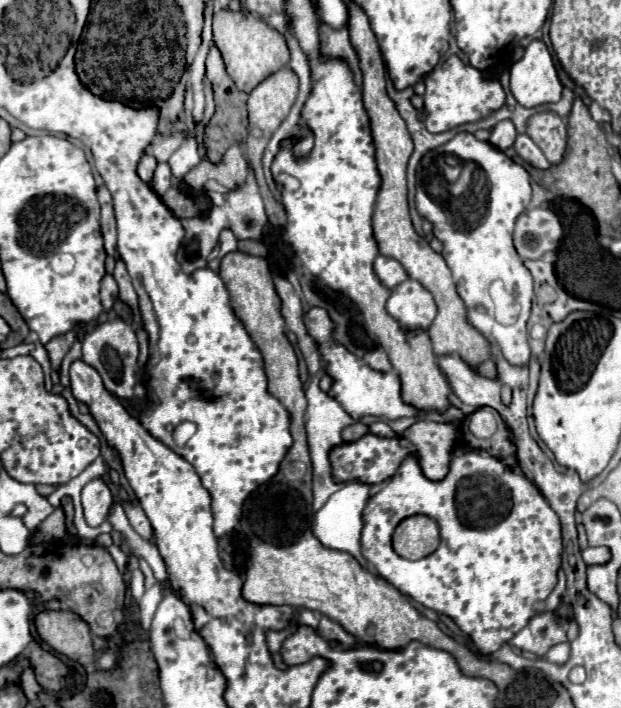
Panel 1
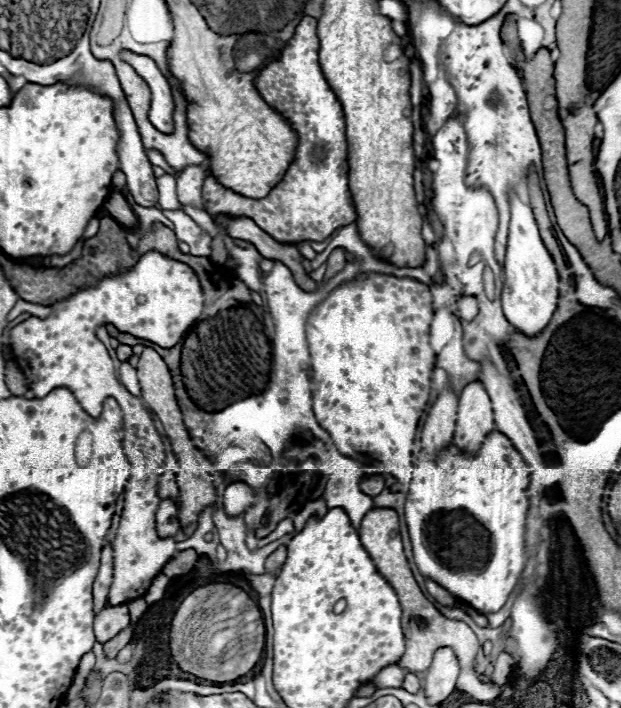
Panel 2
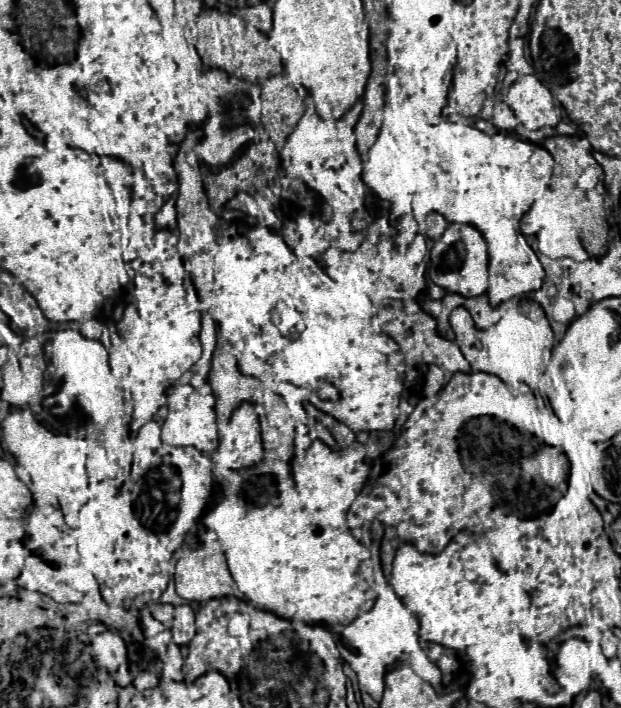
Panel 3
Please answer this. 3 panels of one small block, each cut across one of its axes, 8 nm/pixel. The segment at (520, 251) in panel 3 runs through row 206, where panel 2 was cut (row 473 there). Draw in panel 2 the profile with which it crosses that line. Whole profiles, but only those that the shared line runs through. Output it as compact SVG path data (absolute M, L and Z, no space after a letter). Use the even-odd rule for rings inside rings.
M500 432L488 434L482 448L474 456L464 456L456 446L448 446L438 458L424 456L414 468L414 478L410 482L406 500L406 524L410 530L414 560L420 572L438 582L452 596L468 602L474 610L482 614L498 612L508 600L510 592L516 588L520 574L528 562L528 554L524 548L528 484L528 466L524 464L512 442Z

